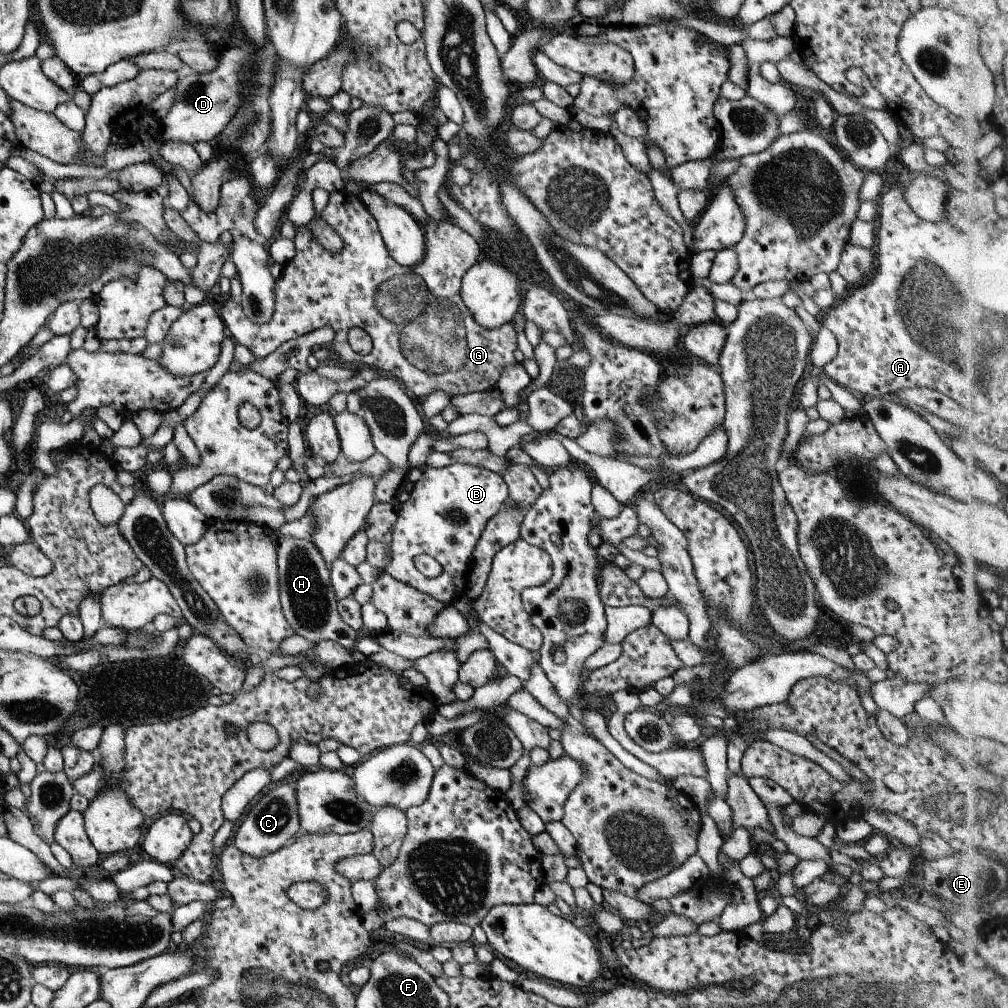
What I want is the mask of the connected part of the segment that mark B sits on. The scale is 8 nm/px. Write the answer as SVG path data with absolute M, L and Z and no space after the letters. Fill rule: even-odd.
M452 463L433 468L428 465L408 468L403 482L394 494L396 519L387 533L390 546L390 562L384 566L384 571L398 581L410 584L422 593L432 596L445 606L451 604L455 596L463 594L469 570L470 554L480 538L485 523L503 506L508 498L508 488L503 479L487 469ZM419 554L427 554L441 565L441 573L433 578L425 577L413 565L413 558Z

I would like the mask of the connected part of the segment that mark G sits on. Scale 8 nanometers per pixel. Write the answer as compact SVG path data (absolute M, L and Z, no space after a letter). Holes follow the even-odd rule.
M344 188L327 195L328 201L320 217L341 237L342 249L338 253L330 253L315 242L306 225L296 228L293 238L295 256L282 265L273 285L272 319L264 325L255 325L245 318L239 303L235 304L229 299L220 316L226 335L249 350L254 359L262 359L289 339L303 336L321 327L329 327L334 332L332 341L326 346L332 355L331 362L361 362L367 367L375 368L381 376L397 378L404 390L417 398L427 396L433 390L442 390L449 398L473 391L493 390L501 369L517 363L513 356L516 349L516 332L510 322L494 329L479 326L461 300L462 276L482 256L477 241L457 225L429 219L422 226L424 253L421 260L412 267L401 266L391 258L383 244L377 223L358 199L358 195ZM353 326L365 330L372 340L372 351L365 356L351 351L347 345L347 330Z

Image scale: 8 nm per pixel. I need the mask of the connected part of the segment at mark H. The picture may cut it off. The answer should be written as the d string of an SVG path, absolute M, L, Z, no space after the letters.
M294 536L274 538L276 565L278 566L278 597L280 607L293 632L317 644L320 640L334 640L351 653L353 662L365 657L354 649L355 631L340 618L336 609L336 596L329 582L327 563L309 539Z

